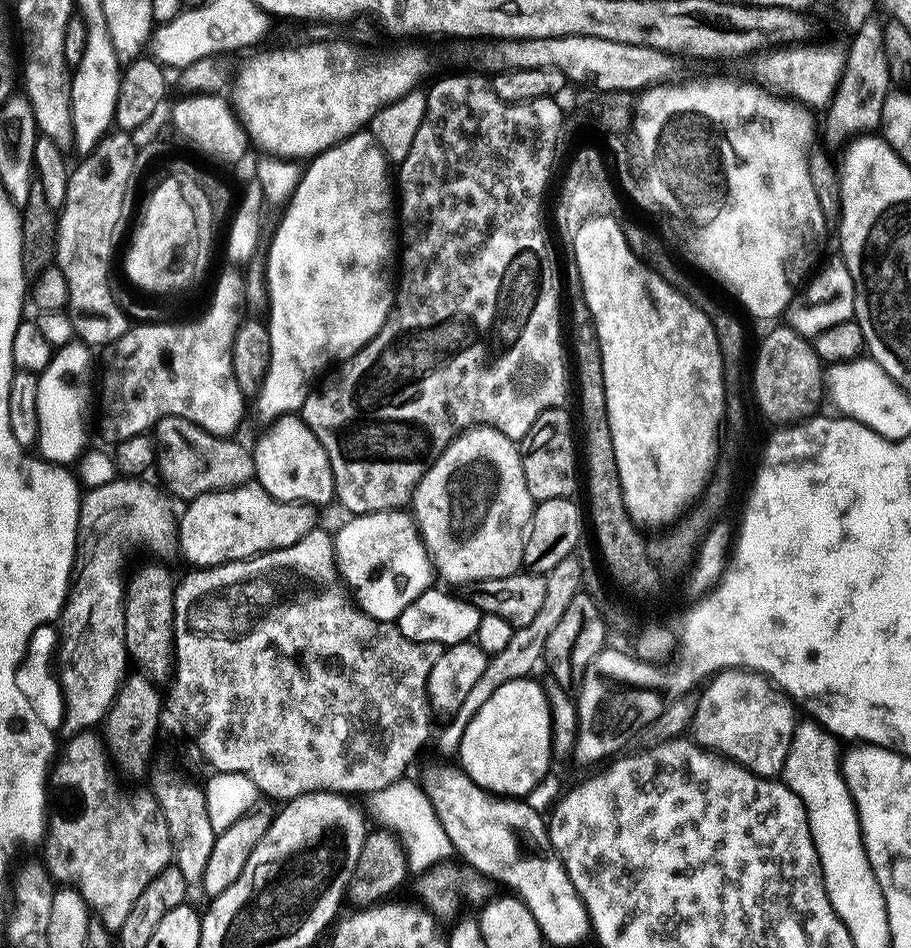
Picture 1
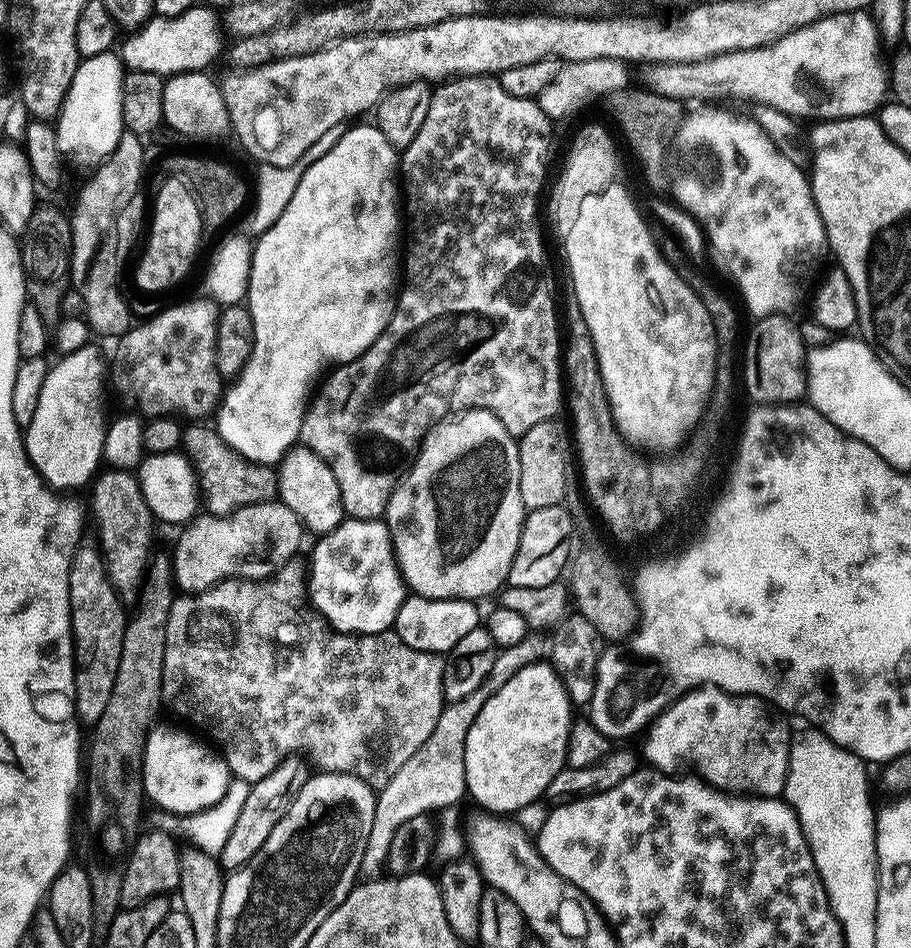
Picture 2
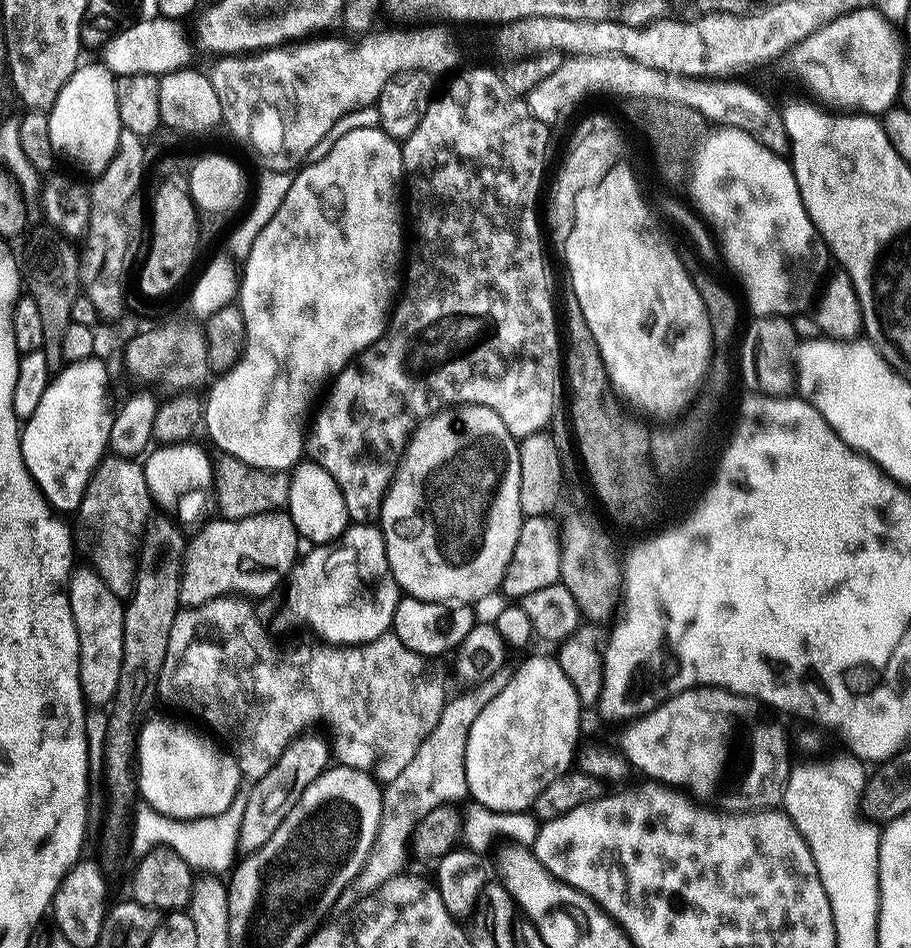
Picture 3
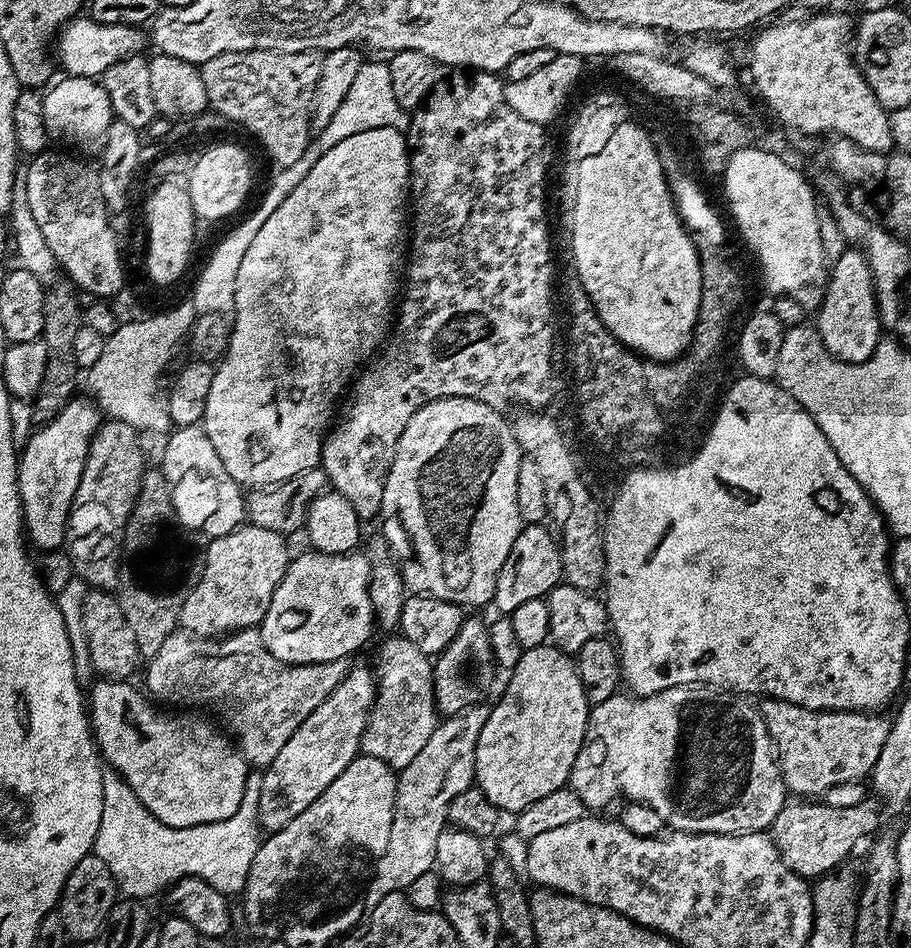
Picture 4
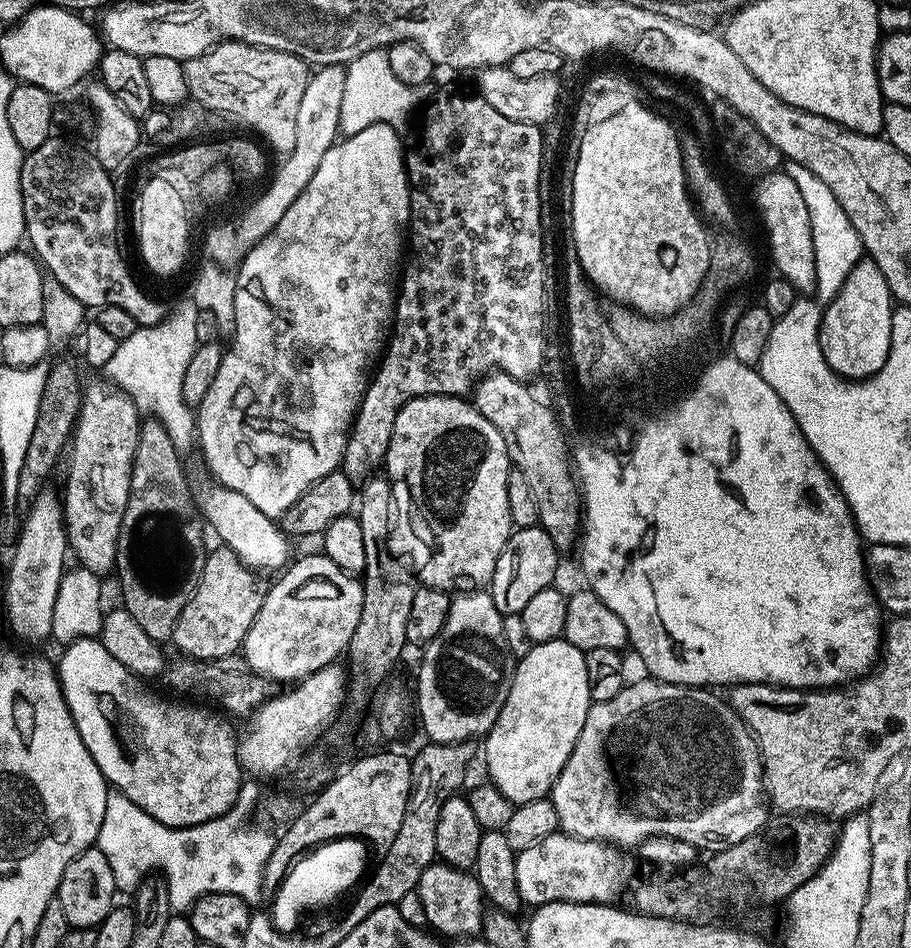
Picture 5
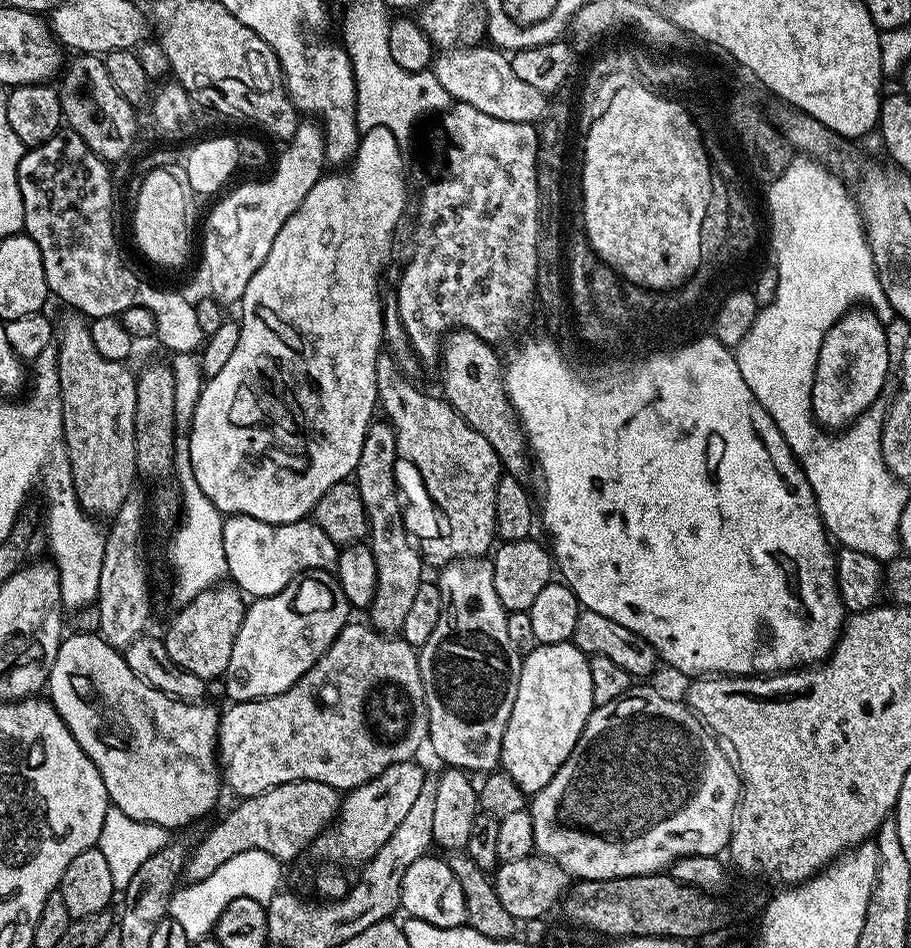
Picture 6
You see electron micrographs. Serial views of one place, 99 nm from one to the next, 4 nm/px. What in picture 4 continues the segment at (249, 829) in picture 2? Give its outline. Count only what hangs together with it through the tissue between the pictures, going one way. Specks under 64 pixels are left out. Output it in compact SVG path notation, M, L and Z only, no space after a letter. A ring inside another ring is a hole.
M350 668L344 679L316 709L290 734L286 746L278 750L278 758L262 772L262 790L258 798L258 824L265 833L282 830L314 798L318 798L350 766L360 752L360 739L368 724L368 713L376 699L376 680L373 671Z

